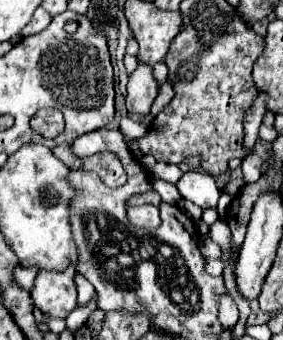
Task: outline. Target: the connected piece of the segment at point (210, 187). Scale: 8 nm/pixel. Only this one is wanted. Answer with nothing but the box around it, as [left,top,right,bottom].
[178,172,220,210]

